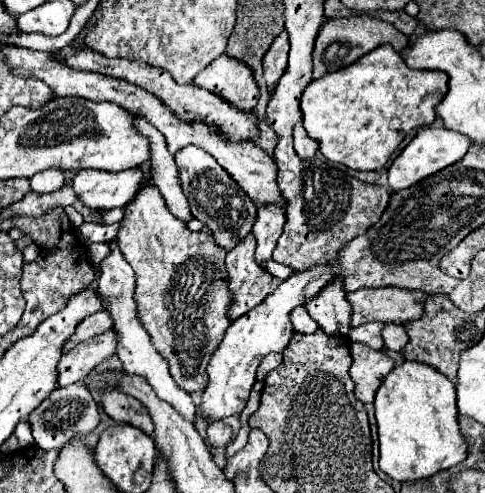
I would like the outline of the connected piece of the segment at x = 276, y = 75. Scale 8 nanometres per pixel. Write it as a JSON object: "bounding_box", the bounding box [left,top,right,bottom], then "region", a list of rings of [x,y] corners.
{"bounding_box":[263,32,289,96],"region":[[[283,32],[281,36],[277,36],[277,40],[271,44],[271,48],[267,50],[263,58],[263,70],[265,70],[269,96],[273,96],[273,90],[277,88],[277,82],[287,68],[287,52],[289,52],[289,40],[287,40],[287,32]]]}

